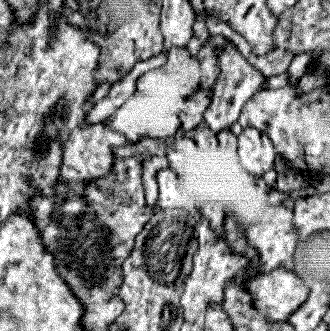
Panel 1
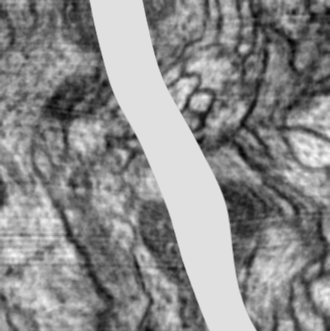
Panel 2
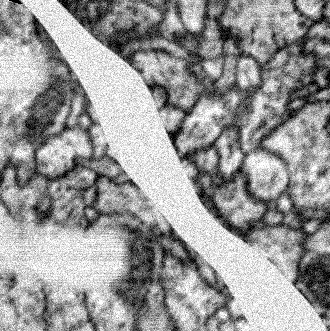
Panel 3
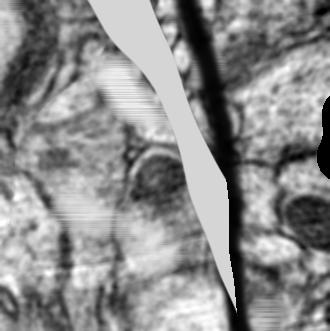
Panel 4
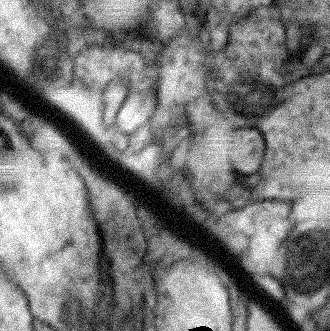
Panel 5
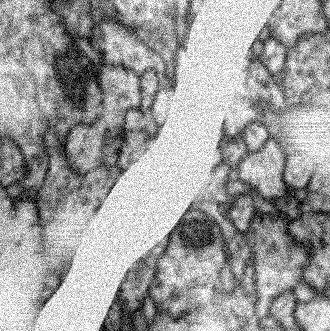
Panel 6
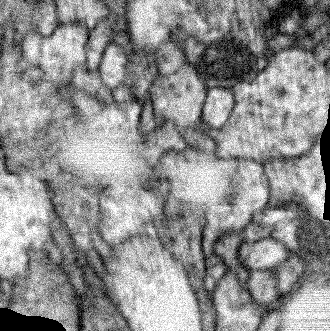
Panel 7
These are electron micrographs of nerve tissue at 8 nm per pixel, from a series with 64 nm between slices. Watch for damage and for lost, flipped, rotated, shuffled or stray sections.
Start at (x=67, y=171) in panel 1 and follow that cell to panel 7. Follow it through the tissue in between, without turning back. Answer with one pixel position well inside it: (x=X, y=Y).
(x=68, y=44)

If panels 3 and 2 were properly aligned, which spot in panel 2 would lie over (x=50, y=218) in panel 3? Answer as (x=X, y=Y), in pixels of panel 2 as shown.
(x=88, y=194)

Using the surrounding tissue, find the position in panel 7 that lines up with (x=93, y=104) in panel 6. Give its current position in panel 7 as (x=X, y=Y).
(x=48, y=21)

